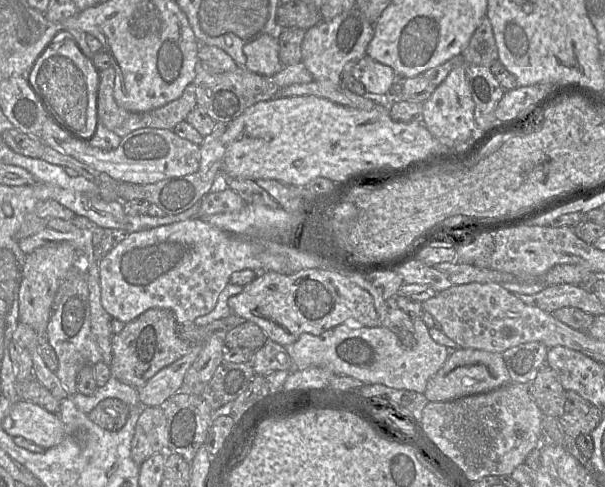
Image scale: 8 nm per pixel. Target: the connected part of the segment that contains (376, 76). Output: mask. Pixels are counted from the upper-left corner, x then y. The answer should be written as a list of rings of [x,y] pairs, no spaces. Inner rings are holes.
[[[365,55],[351,71],[354,78],[363,84],[366,93],[386,95],[399,78],[395,71]]]

